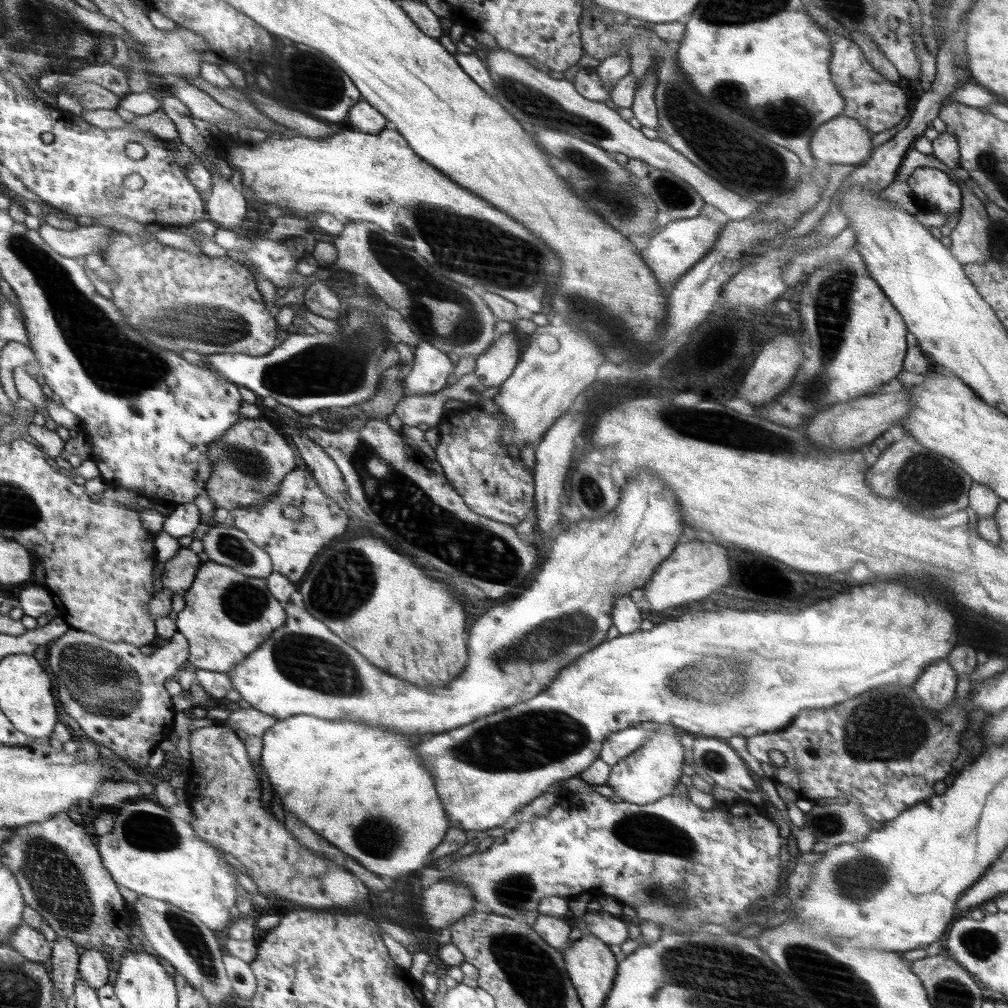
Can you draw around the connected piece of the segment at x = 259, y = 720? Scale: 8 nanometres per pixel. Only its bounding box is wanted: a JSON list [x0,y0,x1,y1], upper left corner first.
[223,707,276,737]

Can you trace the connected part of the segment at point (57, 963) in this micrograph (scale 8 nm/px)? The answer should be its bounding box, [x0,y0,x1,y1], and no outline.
[51,938,81,1000]

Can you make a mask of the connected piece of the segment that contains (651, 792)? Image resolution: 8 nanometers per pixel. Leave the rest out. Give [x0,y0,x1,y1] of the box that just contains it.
[606,728,682,805]

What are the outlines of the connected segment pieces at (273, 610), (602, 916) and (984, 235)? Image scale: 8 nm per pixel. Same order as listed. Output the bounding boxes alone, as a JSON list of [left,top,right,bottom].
[[177,560,287,673],[582,911,629,945],[950,179,990,263]]

